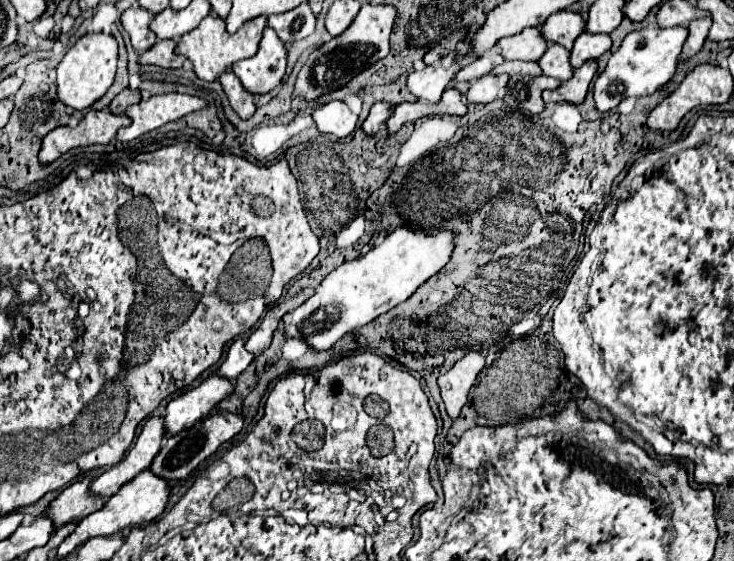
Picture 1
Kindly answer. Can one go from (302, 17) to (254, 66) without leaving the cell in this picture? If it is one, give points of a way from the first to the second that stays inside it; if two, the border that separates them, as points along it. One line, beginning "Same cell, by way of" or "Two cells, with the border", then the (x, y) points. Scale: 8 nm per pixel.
Two cells, with the border (266, 27), (274, 29), (279, 39), (287, 45)

